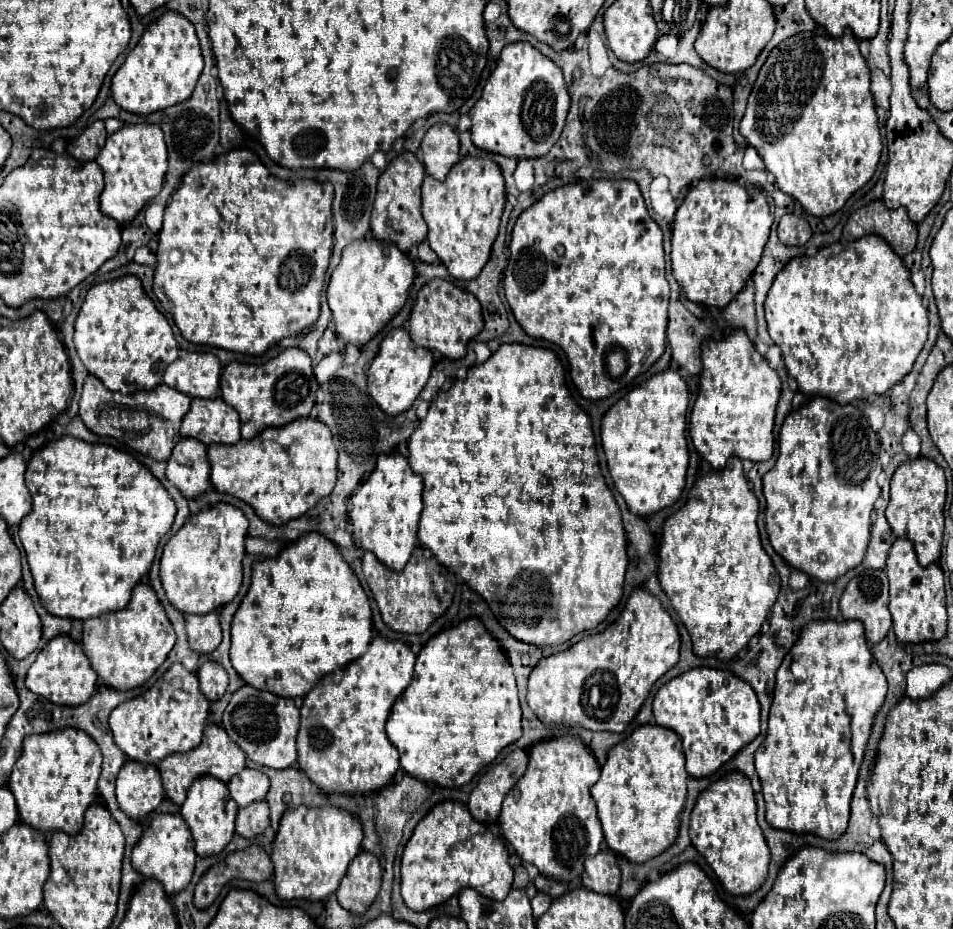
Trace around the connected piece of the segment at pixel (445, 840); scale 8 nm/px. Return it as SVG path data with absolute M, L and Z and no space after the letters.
M441 801L437 803L415 827L411 839L405 845L401 857L401 897L405 905L413 911L425 911L429 907L445 903L449 897L457 895L463 887L471 887L485 897L503 901L513 885L513 869L509 865L509 851L505 841L493 835L487 825L475 821L469 809L459 801Z

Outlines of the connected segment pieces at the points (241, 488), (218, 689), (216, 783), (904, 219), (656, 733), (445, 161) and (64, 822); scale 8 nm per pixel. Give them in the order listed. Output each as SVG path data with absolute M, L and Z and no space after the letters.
M299 417L283 427L267 427L257 437L241 439L235 445L213 443L207 447L207 459L217 491L243 499L275 525L313 509L331 493L337 477L337 449L331 431L311 417Z
M215 661L203 663L201 669L197 671L197 677L199 677L201 691L209 701L217 701L217 699L221 699L225 695L227 673L219 663L215 663Z
M201 775L193 781L193 785L187 791L187 799L181 805L181 815L193 833L197 855L207 857L207 855L215 855L225 849L225 845L231 841L231 837L235 833L237 811L239 811L239 807L235 805L235 801L231 801L229 789L221 779L211 777L211 775L209 777Z
M881 199L857 209L845 227L845 239L857 239L867 233L883 237L899 257L911 253L917 243L917 223L907 217L903 207L887 209Z
M641 725L625 741L609 749L607 761L601 767L599 781L591 787L591 797L597 803L597 815L603 827L603 837L607 845L619 855L627 857L631 863L645 863L665 851L677 837L679 831L679 811L685 803L687 793L687 771L685 755L681 747L681 737L659 725Z
M445 123L429 127L421 141L419 157L427 175L435 175L439 181L443 181L451 165L459 161L459 133Z
M67 727L61 731L49 731L43 735L29 735L27 739L23 739L23 753L17 759L15 769L9 777L9 789L17 801L19 819L39 831L59 829L71 835L79 833L79 829L83 827L83 815L95 799L99 773L101 773L101 749L81 729Z

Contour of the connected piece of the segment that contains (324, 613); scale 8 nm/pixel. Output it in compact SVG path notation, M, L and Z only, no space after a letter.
M307 533L307 535L299 537L299 541L293 541L287 547L283 547L277 553L277 557L267 557L267 559L257 561L253 565L251 587L249 587L247 595L243 597L243 601L241 601L237 613L233 615L233 621L231 621L231 665L241 675L241 679L245 683L253 685L255 689L267 689L267 691L271 691L271 693L275 693L279 697L303 697L309 689L315 687L315 683L323 675L327 675L327 673L331 673L331 671L355 661L357 657L361 657L365 653L371 637L373 637L373 631L371 631L371 609L369 609L369 601L367 601L367 595L365 595L359 579L355 577L351 567L343 561L337 545L333 545L327 537L323 537L319 533Z

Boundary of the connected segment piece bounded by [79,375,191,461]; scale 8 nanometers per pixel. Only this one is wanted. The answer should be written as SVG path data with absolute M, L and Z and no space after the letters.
M89 375L83 383L83 395L79 401L79 417L97 435L105 433L115 433L123 435L123 441L143 453L149 455L157 461L167 461L171 455L171 449L175 443L181 439L179 435L179 425L183 415L187 413L191 405L191 397L167 387L165 383L157 385L151 391L135 391L129 395L121 395L115 391L109 391L95 375Z

